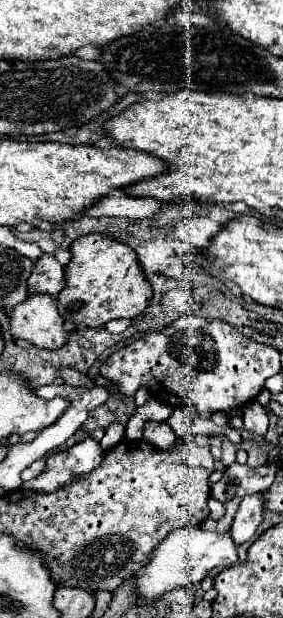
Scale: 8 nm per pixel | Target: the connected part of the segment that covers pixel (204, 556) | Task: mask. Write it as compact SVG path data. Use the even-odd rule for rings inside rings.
M192 526L178 528L178 530L170 532L164 538L164 542L160 542L158 550L154 550L154 554L152 554L150 564L144 566L140 576L136 578L138 592L142 596L140 602L156 600L164 592L174 590L174 588L194 586L200 580L204 580L212 568L216 568L216 566L230 568L236 562L238 562L238 546L228 532L218 534L218 532L206 532L202 528L192 528Z

